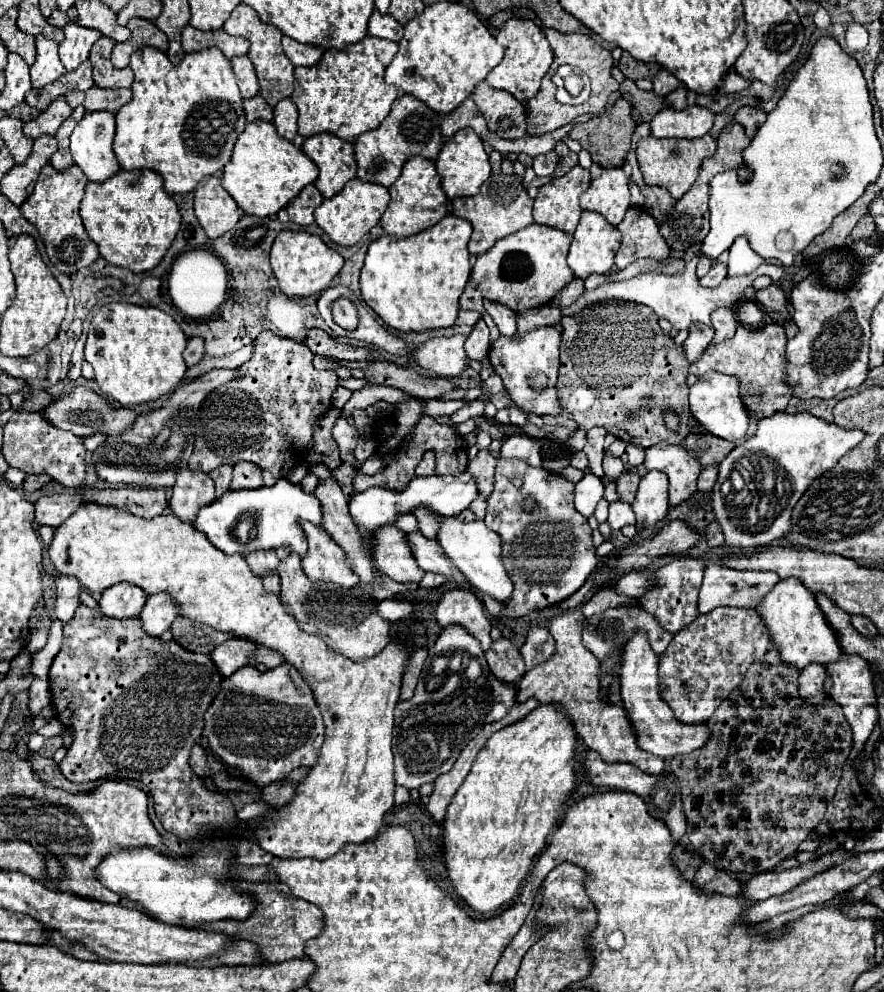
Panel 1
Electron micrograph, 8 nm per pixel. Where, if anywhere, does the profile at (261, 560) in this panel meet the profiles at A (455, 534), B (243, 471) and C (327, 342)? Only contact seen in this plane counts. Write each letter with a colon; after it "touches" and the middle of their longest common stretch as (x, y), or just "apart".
A: apart
B: apart
C: apart

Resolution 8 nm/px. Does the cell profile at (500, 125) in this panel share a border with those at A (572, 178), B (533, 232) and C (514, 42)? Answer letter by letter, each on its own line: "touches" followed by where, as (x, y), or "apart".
A: apart
B: apart
C: touches (506, 91)

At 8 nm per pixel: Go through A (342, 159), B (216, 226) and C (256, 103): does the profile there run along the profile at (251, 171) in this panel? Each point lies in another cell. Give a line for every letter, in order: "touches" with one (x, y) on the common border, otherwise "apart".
A: touches (313, 162)
B: touches (230, 194)
C: touches (261, 120)

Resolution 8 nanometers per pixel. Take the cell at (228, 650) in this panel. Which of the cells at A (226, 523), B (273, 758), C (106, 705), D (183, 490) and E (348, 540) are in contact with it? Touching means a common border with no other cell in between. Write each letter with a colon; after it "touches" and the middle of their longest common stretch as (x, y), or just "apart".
A: apart
B: touches (235, 670)
C: touches (215, 665)
D: apart
E: apart

